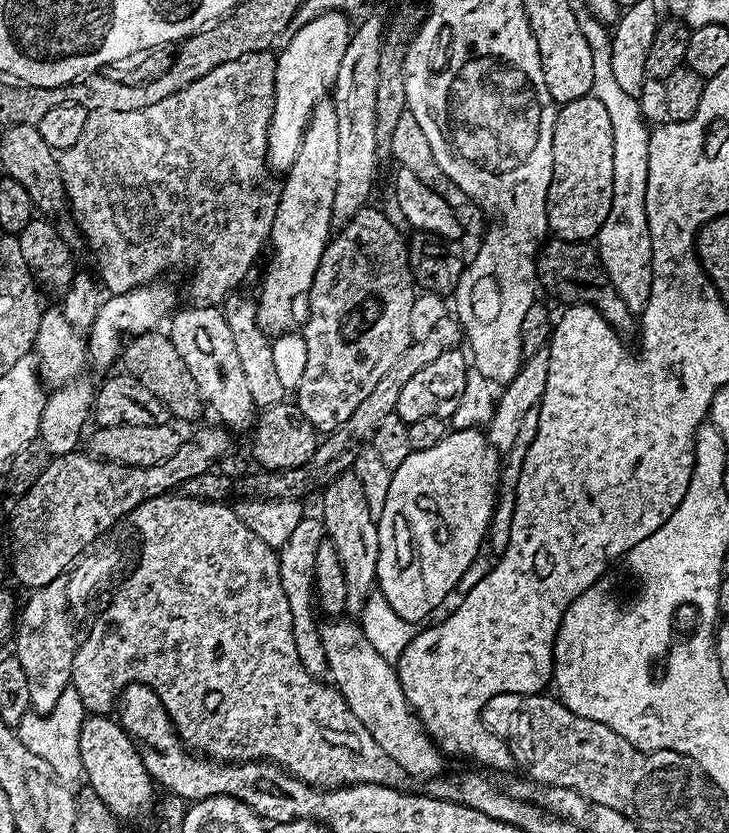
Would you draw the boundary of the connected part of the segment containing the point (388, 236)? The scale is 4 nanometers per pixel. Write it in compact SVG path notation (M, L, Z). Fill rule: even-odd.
M363 206L360 208L348 220L348 223L339 229L338 232L340 233L337 234L336 232L329 239L321 256L320 267L314 274L313 284L306 293L309 300L309 316L308 320L302 324L302 335L306 346L306 370L302 373L302 382L294 390L294 396L296 396L294 404L295 407L302 410L302 414L312 423L313 428L324 434L333 432L335 428L342 426L342 422L346 422L346 418L350 418L350 414L354 414L354 410L360 405L362 398L366 398L366 394L370 394L370 390L374 390L374 386L380 381L382 374L386 374L386 370L390 370L390 366L394 366L394 362L398 362L398 358L402 358L402 354L413 342L410 334L410 306L414 295L414 289L412 289L414 272L410 264L408 268L408 256L404 253L403 242L400 241L401 229L393 224L387 211L380 209L379 212L378 209L370 207Z

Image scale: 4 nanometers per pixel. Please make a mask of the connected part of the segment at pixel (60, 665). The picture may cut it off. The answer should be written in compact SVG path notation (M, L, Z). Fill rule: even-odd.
M61 575L41 588L31 589L28 601L23 601L14 628L16 649L14 655L22 662L30 682L30 702L40 714L53 712L60 696L65 695L72 678L72 663L78 647L77 637L72 637L68 625L70 613L67 602L67 575Z

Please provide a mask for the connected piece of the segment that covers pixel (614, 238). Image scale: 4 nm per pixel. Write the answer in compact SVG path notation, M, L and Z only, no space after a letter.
M604 60L596 64L591 95L596 96L602 106L606 106L606 111L610 114L610 126L617 138L614 142L614 194L610 202L610 214L606 214L606 222L602 222L595 243L598 245L607 283L626 302L631 312L640 314L648 304L648 290L652 288L654 245L646 218L648 142L644 138L632 139L646 128L646 121L640 113L639 99L626 94L626 90L618 86L614 76L608 76Z

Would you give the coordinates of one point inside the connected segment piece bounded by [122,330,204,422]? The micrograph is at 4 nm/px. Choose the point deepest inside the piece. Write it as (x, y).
(151, 357)

